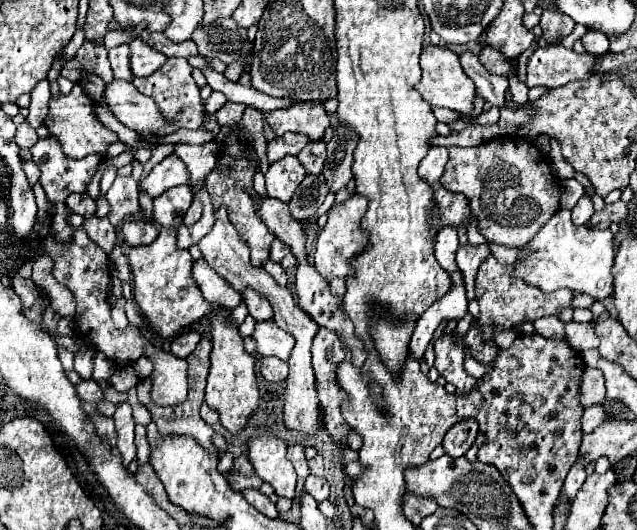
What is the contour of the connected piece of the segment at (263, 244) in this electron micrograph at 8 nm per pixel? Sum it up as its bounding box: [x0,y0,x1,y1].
[207,153,275,267]

